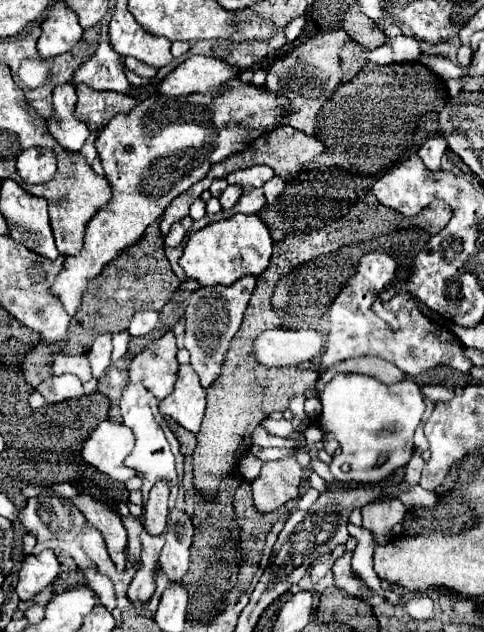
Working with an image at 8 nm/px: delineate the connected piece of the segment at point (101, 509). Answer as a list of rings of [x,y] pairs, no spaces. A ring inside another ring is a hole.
[[[79,492],[79,494],[73,496],[71,500],[73,500],[73,504],[85,514],[87,522],[89,522],[91,526],[95,526],[95,528],[103,534],[111,560],[115,562],[117,570],[123,572],[125,566],[127,566],[127,556],[125,556],[127,532],[125,532],[125,528],[123,528],[121,518],[119,518],[107,504],[95,500],[95,498],[89,496],[89,494]]]

